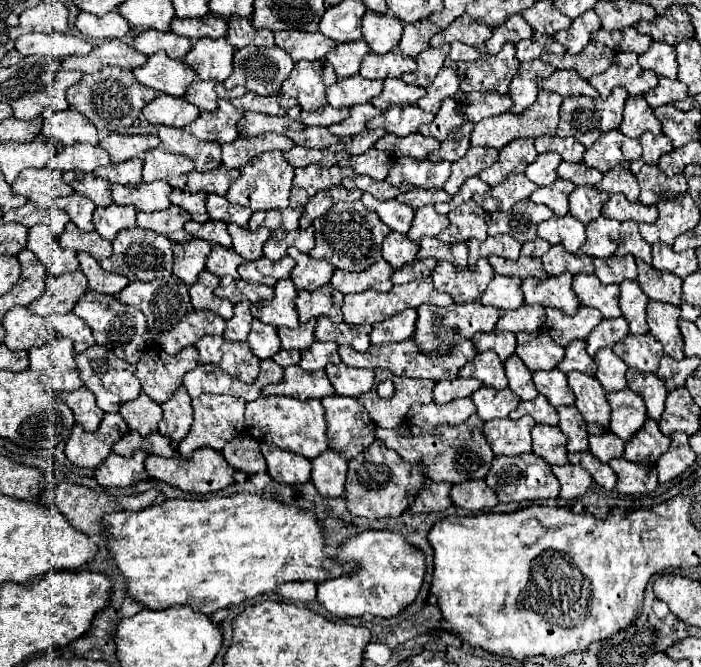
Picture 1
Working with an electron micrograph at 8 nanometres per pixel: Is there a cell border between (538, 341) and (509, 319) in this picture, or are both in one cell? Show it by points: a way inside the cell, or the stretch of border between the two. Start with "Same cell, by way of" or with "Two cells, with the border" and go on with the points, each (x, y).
Two cells, with the border (516, 335), (518, 332), (537, 332), (538, 330), (543, 329)

